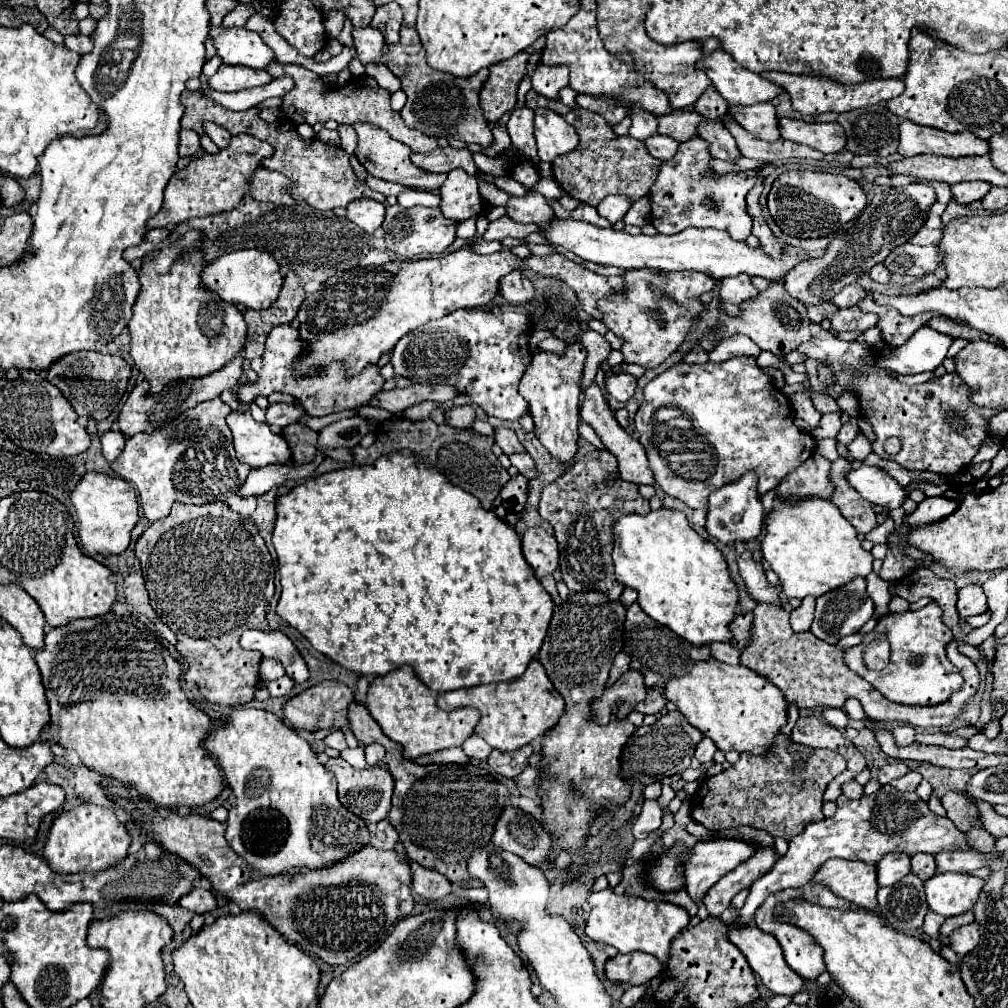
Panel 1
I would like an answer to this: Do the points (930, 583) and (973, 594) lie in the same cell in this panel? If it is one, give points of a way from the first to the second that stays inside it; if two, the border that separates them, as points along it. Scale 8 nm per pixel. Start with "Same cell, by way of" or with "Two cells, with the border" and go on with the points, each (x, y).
Two cells, with the border (959, 588), (957, 610), (959, 611), (960, 619), (962, 621)

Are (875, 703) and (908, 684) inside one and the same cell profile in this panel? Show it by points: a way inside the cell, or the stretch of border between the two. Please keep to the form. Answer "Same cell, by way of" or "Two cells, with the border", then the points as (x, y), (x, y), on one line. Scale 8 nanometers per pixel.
Two cells, with the border (854, 670), (863, 680), (869, 682), (873, 688), (876, 688), (891, 702), (905, 706), (938, 706), (940, 703), (943, 703)

